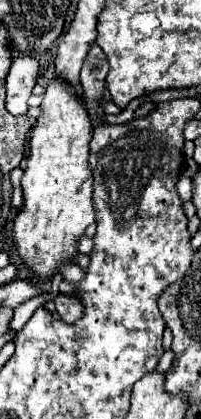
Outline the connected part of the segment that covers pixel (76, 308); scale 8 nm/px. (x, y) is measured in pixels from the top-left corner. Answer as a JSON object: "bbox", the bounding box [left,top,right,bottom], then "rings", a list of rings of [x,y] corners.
{"bbox":[55,294,83,324],"rings":[[[57,294],[55,308],[57,308],[57,314],[61,316],[61,320],[69,322],[69,324],[77,322],[83,316],[83,302],[79,302],[79,298],[75,298],[75,296]]]}

